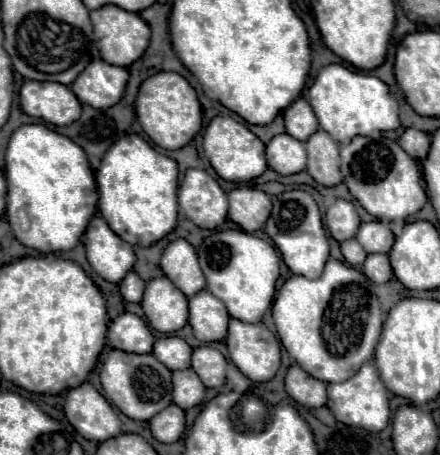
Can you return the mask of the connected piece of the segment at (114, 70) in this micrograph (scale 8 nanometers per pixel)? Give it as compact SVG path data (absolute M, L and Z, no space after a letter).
M94 60L72 82L74 94L80 102L90 104L96 110L106 110L120 102L128 82L128 70L122 66L110 66L104 60Z

